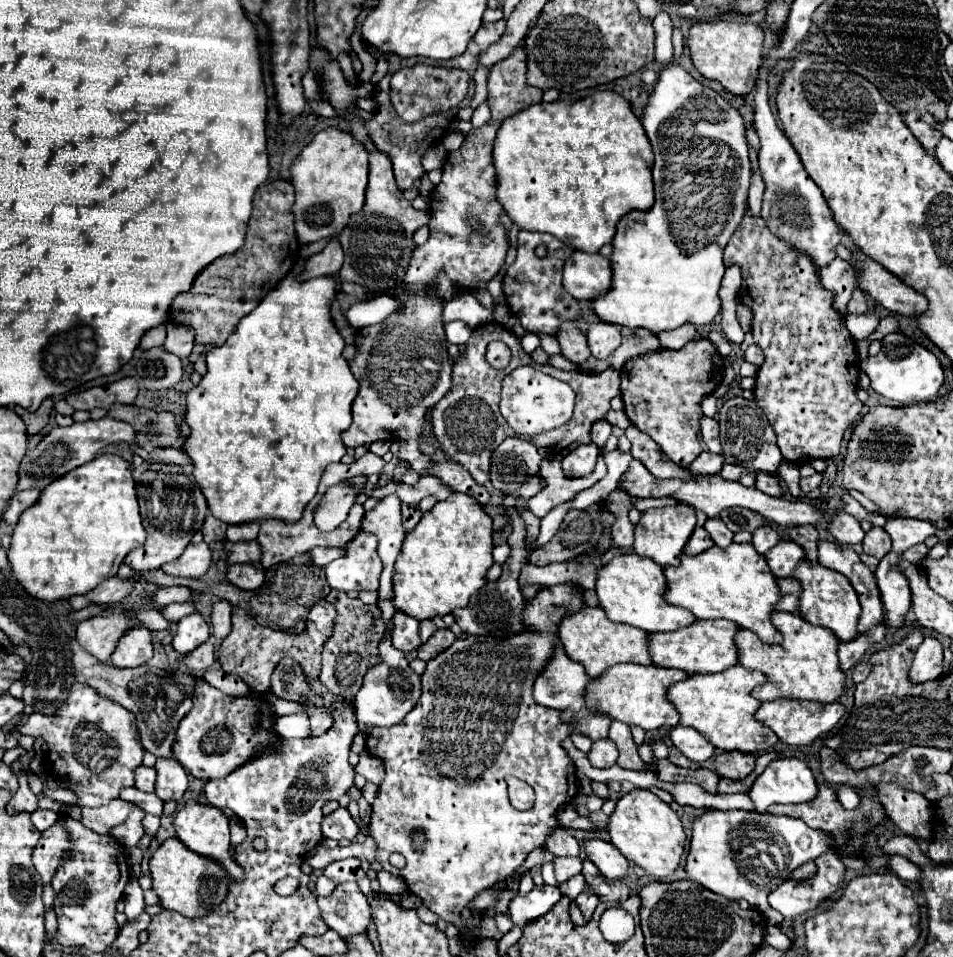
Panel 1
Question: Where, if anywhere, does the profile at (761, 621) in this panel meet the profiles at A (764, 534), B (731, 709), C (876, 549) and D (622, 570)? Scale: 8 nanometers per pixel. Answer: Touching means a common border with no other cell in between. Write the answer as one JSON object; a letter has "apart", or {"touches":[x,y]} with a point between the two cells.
{"A":{"touches":[755,549]},"B":"apart","C":"apart","D":{"touches":[671,603]}}

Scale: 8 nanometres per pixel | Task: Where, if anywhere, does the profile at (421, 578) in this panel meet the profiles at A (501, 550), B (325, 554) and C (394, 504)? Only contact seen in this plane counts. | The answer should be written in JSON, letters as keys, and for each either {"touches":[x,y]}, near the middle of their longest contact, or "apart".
{"A":{"touches":[491,553]},"B":"apart","C":{"touches":[393,567]}}

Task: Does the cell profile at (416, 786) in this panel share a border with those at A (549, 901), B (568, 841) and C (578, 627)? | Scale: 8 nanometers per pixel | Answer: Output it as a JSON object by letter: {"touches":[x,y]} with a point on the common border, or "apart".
{"A":{"touches":[510,902]},"B":{"touches":[550,834]},"C":{"touches":[564,617]}}

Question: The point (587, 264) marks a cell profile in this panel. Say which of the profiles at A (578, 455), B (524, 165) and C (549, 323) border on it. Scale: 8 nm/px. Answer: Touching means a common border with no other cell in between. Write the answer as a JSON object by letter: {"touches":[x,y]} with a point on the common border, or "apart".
{"A":"apart","B":{"touches":[585,251]},"C":{"touches":[561,280]}}

